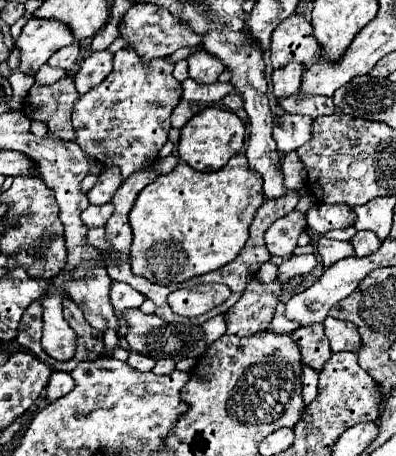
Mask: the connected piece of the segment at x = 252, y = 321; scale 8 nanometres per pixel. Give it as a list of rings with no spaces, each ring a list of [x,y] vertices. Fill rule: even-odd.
[[[253,278],[247,284],[245,294],[239,302],[225,314],[227,316],[227,334],[235,336],[253,336],[269,328],[273,312],[281,302],[285,286],[277,280],[269,286]]]

